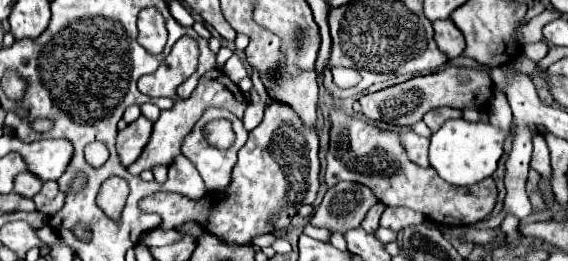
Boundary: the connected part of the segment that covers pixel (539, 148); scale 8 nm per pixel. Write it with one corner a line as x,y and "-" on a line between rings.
536,132
534,138
532,138
532,142
534,142
534,154
532,154
530,166
536,172
540,172
548,182
552,182
552,166
550,166
550,152
548,152
546,140
542,138
540,132

